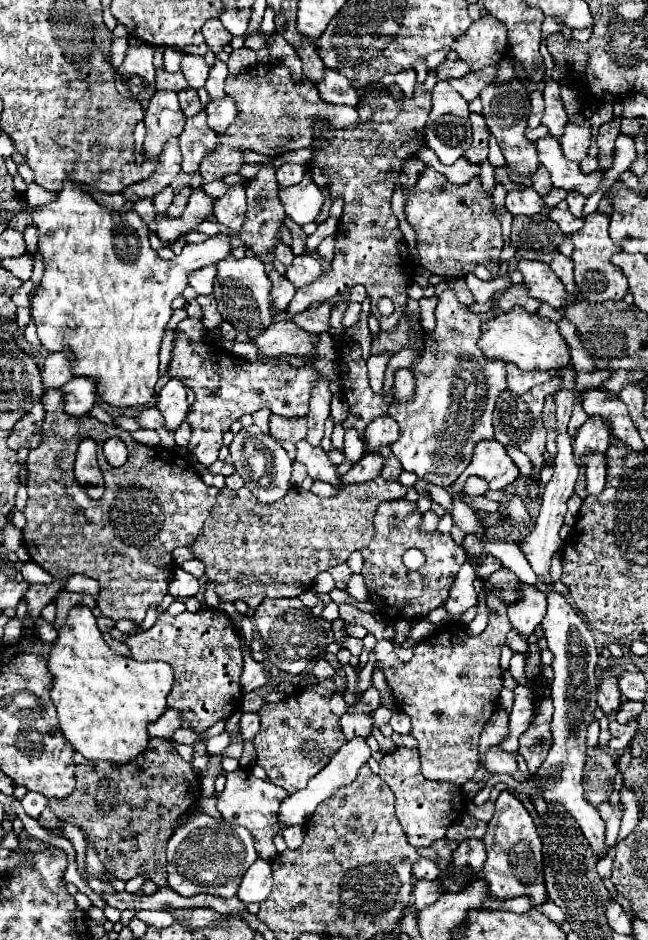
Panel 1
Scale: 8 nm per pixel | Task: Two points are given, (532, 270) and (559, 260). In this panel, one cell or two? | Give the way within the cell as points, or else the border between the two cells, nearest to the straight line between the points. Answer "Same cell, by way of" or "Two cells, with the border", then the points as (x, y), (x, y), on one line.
Two cells, with the border (550, 264), (555, 275), (563, 282), (567, 293), (571, 295), (578, 294)

